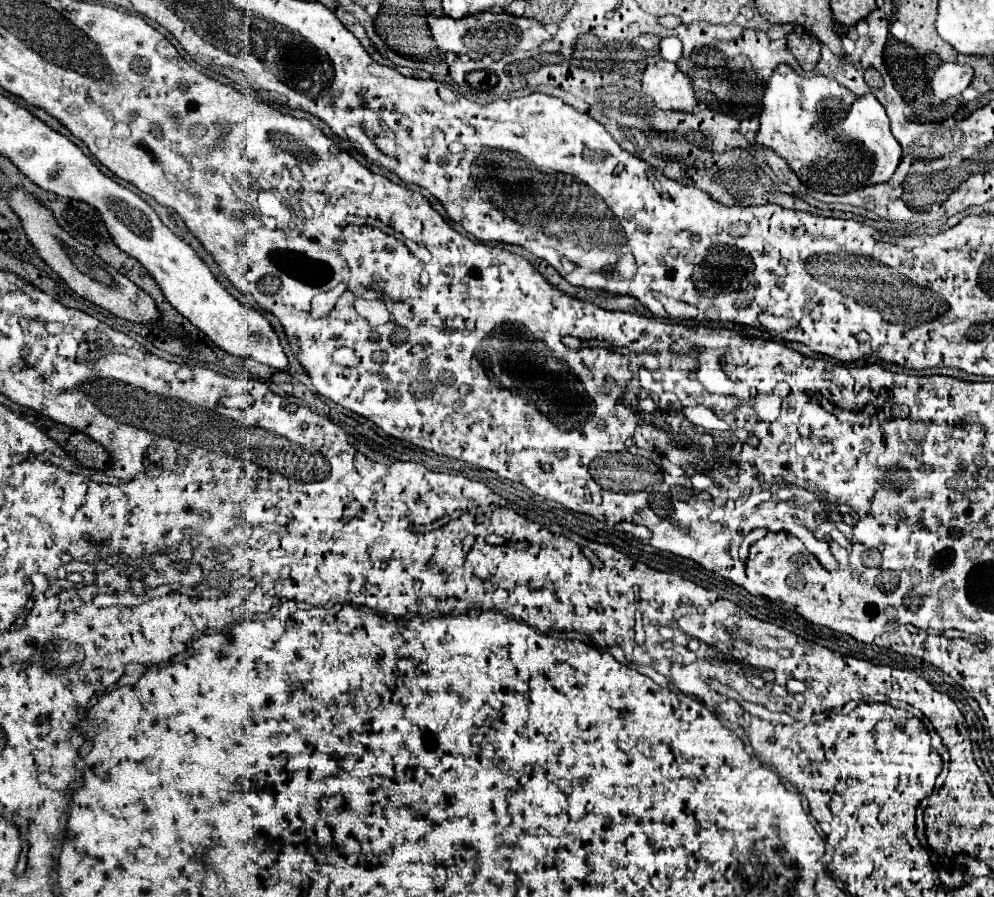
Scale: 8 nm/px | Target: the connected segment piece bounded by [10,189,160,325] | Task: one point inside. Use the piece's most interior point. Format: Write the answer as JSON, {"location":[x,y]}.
{"location":[88,275]}

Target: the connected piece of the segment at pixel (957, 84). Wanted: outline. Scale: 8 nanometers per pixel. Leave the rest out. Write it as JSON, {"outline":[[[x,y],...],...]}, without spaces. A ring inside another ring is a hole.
{"outline":[[[944,63],[936,69],[932,77],[932,89],[936,93],[942,93],[942,97],[956,97],[960,95],[972,81],[974,73],[972,69],[956,63]]]}

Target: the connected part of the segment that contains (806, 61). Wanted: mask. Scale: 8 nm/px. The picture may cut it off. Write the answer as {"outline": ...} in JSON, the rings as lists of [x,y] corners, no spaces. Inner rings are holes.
{"outline":[[[802,29],[788,33],[786,39],[788,39],[788,49],[796,57],[800,67],[804,71],[812,71],[820,61],[820,41]]]}

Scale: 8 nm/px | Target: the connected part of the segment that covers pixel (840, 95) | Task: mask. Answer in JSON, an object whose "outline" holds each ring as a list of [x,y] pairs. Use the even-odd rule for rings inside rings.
{"outline":[[[778,65],[766,83],[756,143],[778,153],[808,189],[824,193],[848,193],[860,187],[884,183],[892,177],[902,157],[900,143],[890,131],[890,119],[872,93],[858,97],[834,79],[824,75],[800,77],[788,65]],[[814,163],[834,165],[838,173],[814,173]]]}

